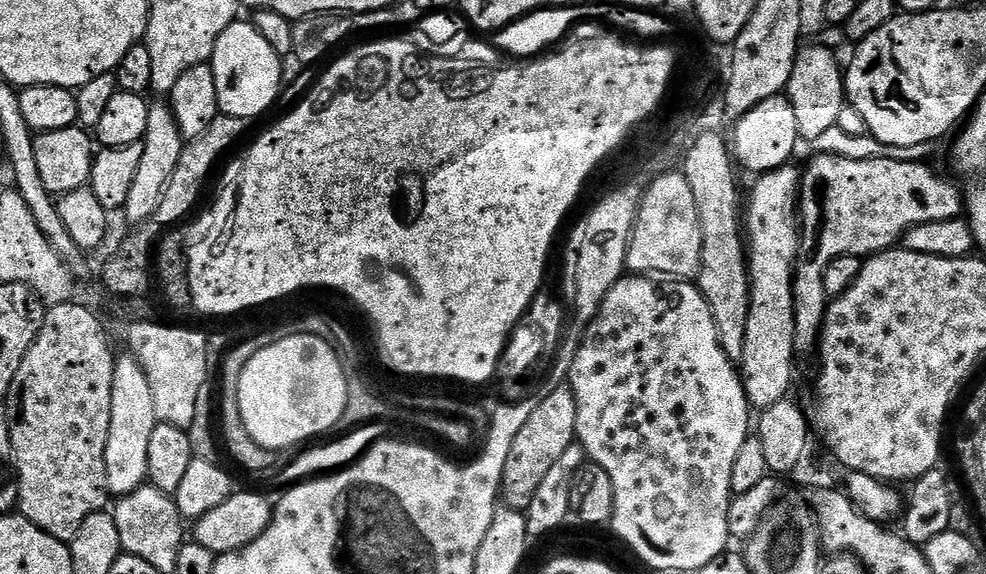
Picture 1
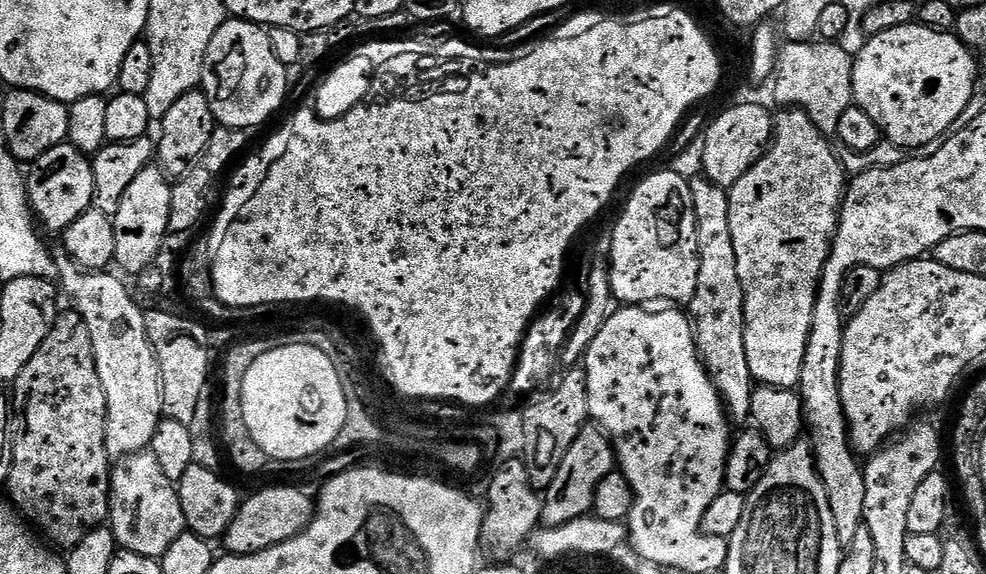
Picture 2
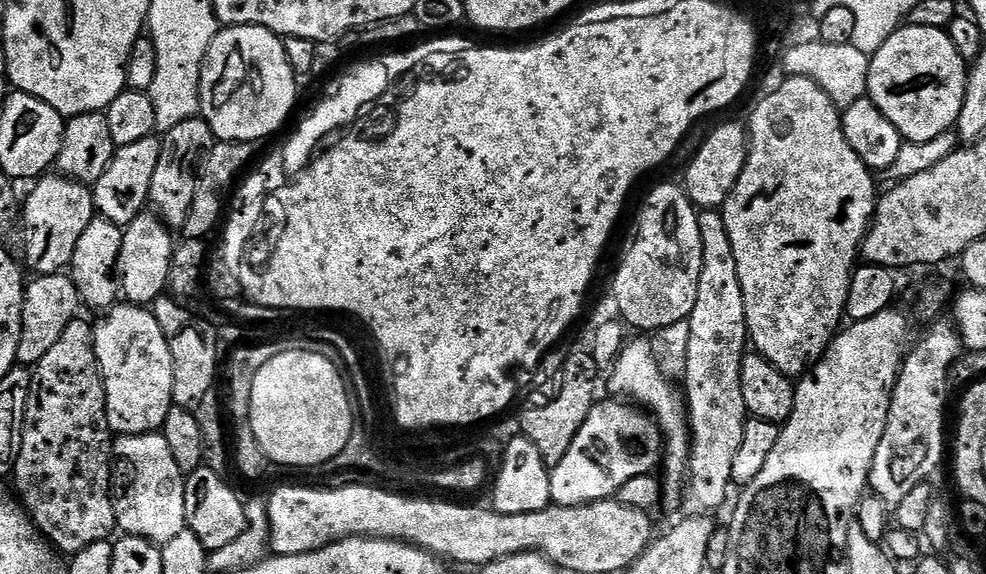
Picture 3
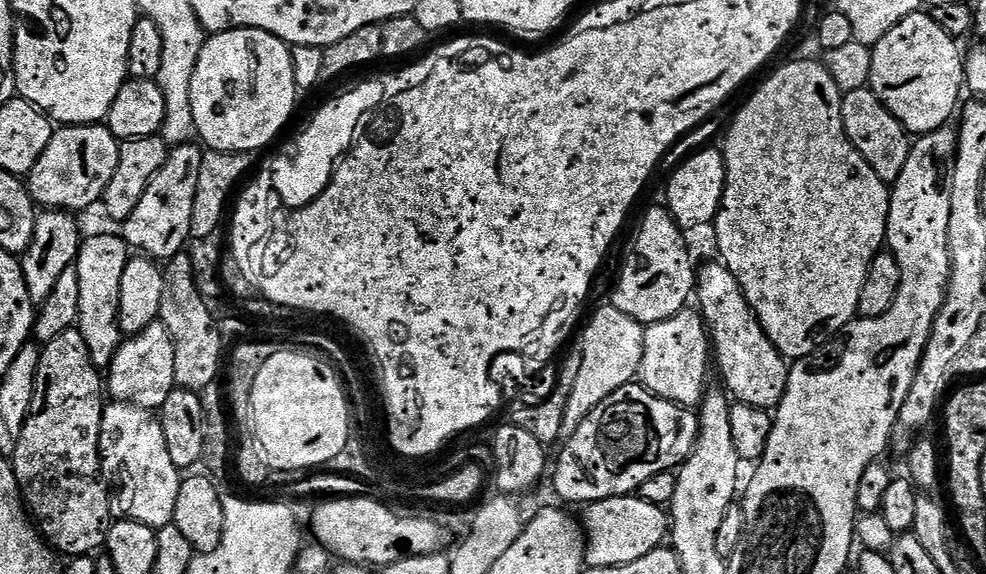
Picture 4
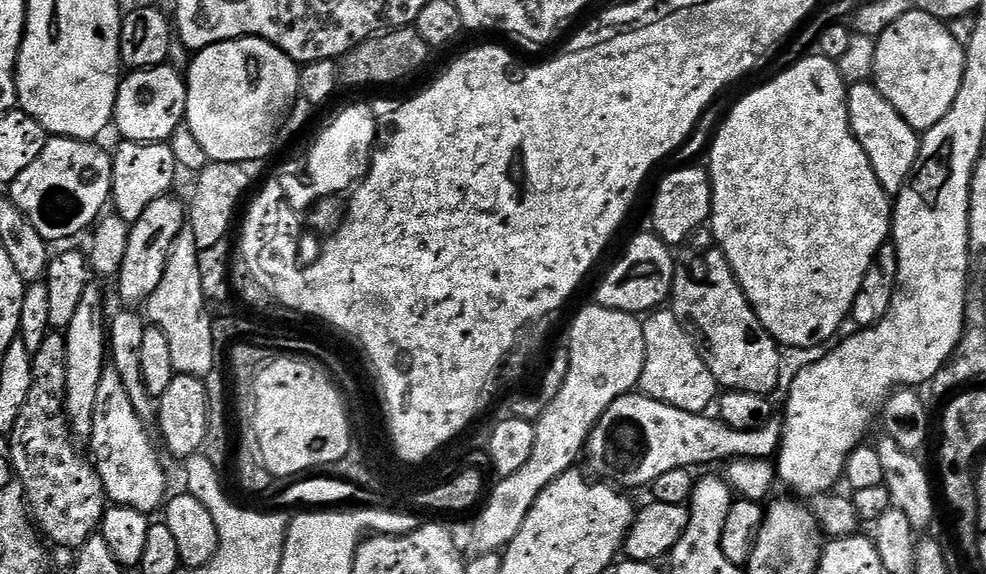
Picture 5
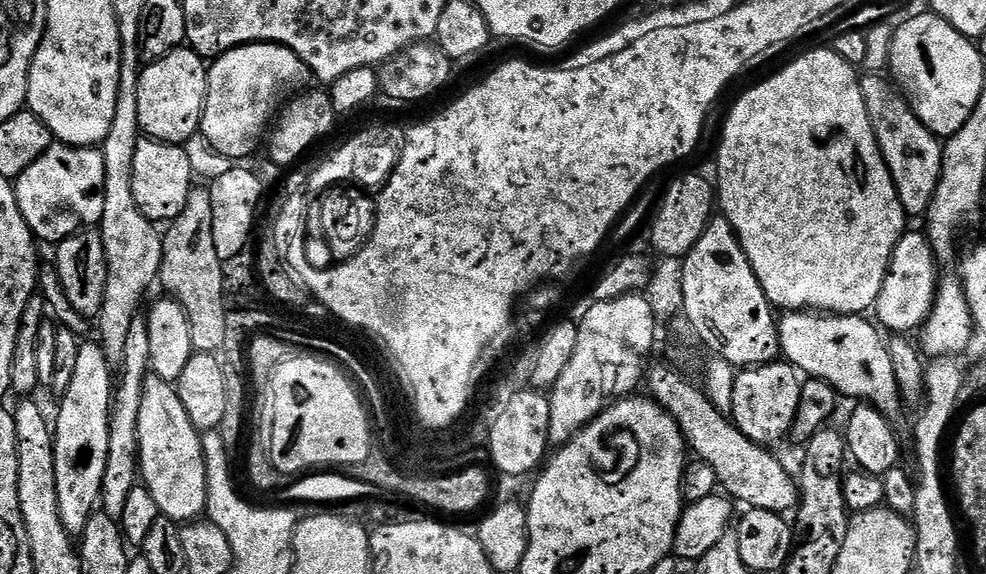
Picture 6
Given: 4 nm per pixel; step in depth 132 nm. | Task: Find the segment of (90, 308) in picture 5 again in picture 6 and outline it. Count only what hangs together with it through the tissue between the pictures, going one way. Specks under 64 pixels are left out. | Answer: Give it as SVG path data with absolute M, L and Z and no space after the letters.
M81 343L78 362L74 365L74 378L70 386L59 397L60 409L54 416L54 443L56 455L56 485L58 486L58 510L62 514L62 526L66 526L69 536L79 538L86 530L86 522L101 503L100 495L106 474L106 458L110 450L110 418L114 395L114 368L99 343Z

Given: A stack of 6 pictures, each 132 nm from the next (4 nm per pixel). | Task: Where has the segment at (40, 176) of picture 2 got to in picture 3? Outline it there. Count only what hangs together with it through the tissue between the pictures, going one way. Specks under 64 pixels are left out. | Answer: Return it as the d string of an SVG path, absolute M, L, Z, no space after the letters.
M45 174L31 185L28 197L22 200L22 216L24 212L24 260L23 263L33 268L33 273L50 276L67 269L74 258L74 246L78 246L78 238L82 238L82 230L97 219L96 203L92 197L92 188L87 184L79 184L63 174Z

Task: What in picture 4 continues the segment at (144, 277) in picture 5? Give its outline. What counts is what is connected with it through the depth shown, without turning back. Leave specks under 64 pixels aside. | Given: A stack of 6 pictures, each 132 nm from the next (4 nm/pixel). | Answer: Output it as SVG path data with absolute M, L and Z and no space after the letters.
M196 142L177 144L169 151L167 162L146 188L134 214L122 221L122 235L129 249L157 262L167 262L189 247L193 239L194 200L198 194L198 176L202 174L204 154L205 149Z

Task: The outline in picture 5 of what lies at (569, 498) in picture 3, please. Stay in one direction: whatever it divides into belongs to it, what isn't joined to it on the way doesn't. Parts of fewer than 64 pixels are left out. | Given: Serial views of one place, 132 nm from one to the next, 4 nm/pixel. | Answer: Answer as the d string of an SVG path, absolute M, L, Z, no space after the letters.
M629 394L618 398L588 439L587 455L592 455L596 468L605 472L609 481L628 488L640 488L651 486L655 480L662 478L670 470L679 468L695 469L696 464L712 464L715 460L731 462L733 460L772 460L780 451L782 428L776 422L769 422L758 428L738 430L724 423L723 419L711 420L711 415L690 413L686 410L676 409L664 401L658 401L653 397L643 394Z

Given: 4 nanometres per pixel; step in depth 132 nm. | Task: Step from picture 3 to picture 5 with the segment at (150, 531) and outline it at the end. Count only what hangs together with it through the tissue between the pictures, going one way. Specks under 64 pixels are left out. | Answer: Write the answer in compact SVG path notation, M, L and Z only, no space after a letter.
M114 366L105 367L102 382L98 384L98 411L92 419L90 437L96 471L113 505L155 514L165 507L169 495L168 472L160 461L156 440L148 433L148 428L134 408L134 402L130 402L130 394L126 394L122 374Z

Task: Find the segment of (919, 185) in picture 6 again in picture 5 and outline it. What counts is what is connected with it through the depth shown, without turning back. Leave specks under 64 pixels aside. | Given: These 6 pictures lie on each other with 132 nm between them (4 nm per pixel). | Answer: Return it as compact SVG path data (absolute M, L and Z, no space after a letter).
M875 83L853 84L848 89L848 113L852 132L862 150L870 158L882 186L890 194L899 194L912 179L922 160L922 136L914 131L910 122L894 110L890 102L877 90Z

